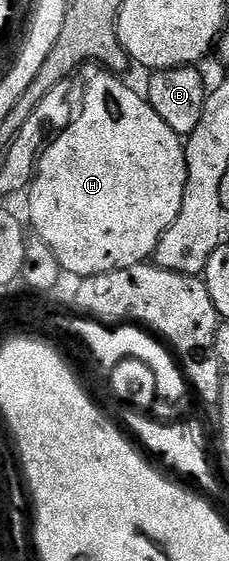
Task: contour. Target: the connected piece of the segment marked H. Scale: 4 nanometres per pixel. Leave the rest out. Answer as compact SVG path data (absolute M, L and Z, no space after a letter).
M87 67L82 70L81 77L87 80L87 86L83 89L83 110L78 110L77 116L72 120L68 129L63 130L48 144L47 148L39 155L39 166L35 168L35 180L29 186L27 197L27 213L31 216L31 225L34 236L40 237L57 255L59 268L64 274L72 273L75 279L101 275L109 271L121 271L125 267L144 264L154 254L159 245L159 240L173 227L173 219L181 215L183 206L183 196L185 195L185 179L187 178L187 164L185 163L185 141L178 137L153 111L151 104L147 102L146 96L142 92L134 93L127 85L122 85L120 78L116 74L103 67Z

